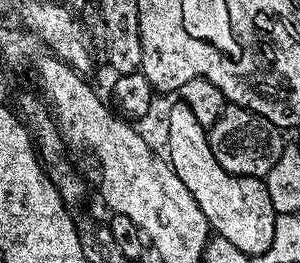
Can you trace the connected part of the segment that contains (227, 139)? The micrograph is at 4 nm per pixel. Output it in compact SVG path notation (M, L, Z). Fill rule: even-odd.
M235 104L223 107L216 122L209 125L210 149L216 162L236 176L257 176L264 178L280 158L284 147L283 129L277 128L268 118Z

